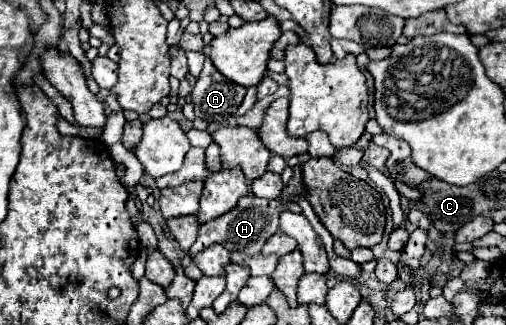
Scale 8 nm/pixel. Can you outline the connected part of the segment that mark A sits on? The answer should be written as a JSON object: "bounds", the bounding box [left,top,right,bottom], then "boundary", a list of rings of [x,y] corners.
{"bounds":[190,58,246,124],"boundary":[[[206,58],[204,68],[200,76],[196,78],[194,90],[190,94],[190,100],[194,104],[194,114],[202,120],[226,124],[238,106],[242,104],[246,94],[244,86],[238,86],[236,82],[222,76],[210,58]]]}

